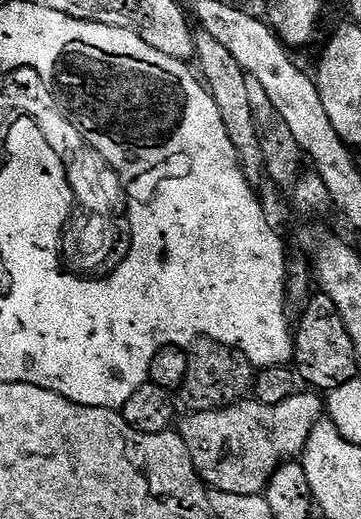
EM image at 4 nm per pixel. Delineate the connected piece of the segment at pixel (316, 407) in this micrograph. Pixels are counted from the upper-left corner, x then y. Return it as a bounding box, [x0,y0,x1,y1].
[178,393,326,496]

